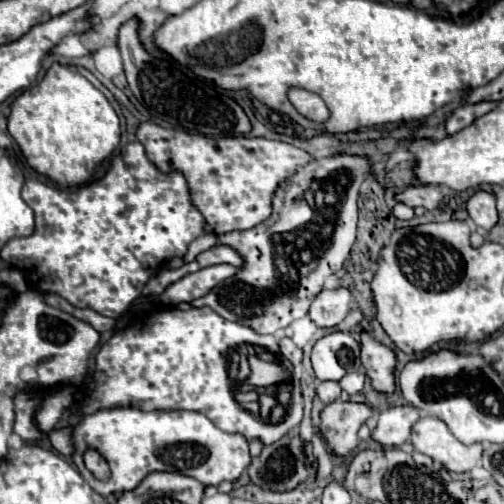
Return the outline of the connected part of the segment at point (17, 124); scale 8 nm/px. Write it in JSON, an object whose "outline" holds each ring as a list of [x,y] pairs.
{"outline":[[[54,62],[42,82],[24,90],[14,102],[8,118],[8,132],[18,142],[28,164],[62,186],[76,186],[90,180],[98,162],[112,154],[120,142],[118,114],[82,74]]]}

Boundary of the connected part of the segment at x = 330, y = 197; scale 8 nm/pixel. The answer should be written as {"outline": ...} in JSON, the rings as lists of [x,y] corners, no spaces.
{"outline":[[[358,154],[310,160],[304,170],[282,184],[284,206],[272,226],[258,224],[250,230],[218,236],[222,244],[230,244],[242,252],[246,268],[190,304],[194,308],[208,306],[222,318],[242,322],[258,334],[274,334],[290,322],[304,318],[312,300],[322,292],[324,280],[336,274],[350,254],[356,238],[358,190],[370,170],[372,162]]]}

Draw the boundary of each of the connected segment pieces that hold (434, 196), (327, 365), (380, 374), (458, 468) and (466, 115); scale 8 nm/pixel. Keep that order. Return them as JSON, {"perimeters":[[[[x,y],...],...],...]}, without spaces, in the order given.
{"perimeters":[[[[414,186],[414,188],[408,188],[402,194],[398,194],[398,200],[412,208],[424,206],[426,210],[436,210],[442,204],[444,194],[434,186]]],[[[332,332],[332,334],[324,336],[322,340],[318,340],[314,344],[314,348],[312,348],[312,368],[314,368],[314,374],[320,382],[326,382],[326,380],[338,382],[348,372],[354,372],[356,368],[360,368],[360,344],[348,332]]],[[[362,334],[362,366],[376,390],[394,392],[396,356],[390,348],[376,342],[372,334]]],[[[424,416],[414,424],[412,444],[418,452],[430,456],[434,462],[442,464],[448,472],[470,472],[482,460],[482,444],[464,446],[448,426],[432,416]]],[[[478,102],[478,104],[460,104],[452,116],[446,120],[446,130],[448,134],[460,132],[462,128],[470,126],[478,116],[484,116],[486,112],[490,112],[496,106],[496,102]]]]}

